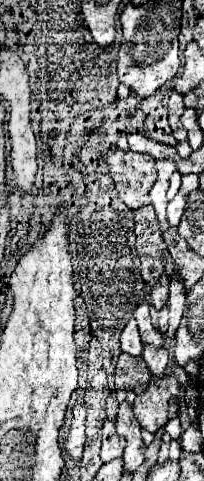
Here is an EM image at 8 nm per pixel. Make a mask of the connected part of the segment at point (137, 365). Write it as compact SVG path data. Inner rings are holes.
M122 354L116 364L116 390L132 390L136 394L144 392L148 388L152 376L148 374L148 368L142 358L134 358L128 354Z

